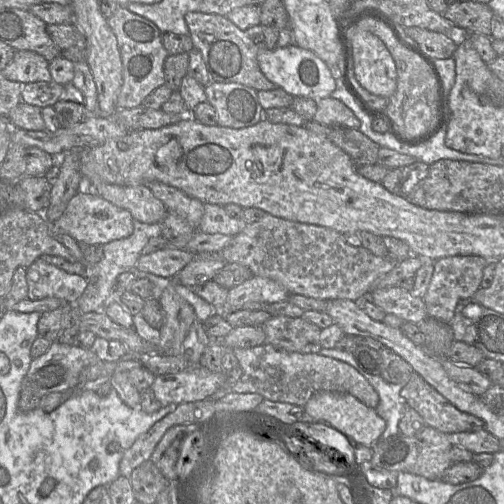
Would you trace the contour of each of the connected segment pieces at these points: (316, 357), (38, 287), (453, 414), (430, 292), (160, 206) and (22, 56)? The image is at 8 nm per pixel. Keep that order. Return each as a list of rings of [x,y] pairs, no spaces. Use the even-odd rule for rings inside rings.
[[[264,343],[253,348],[230,349],[242,368],[242,376],[231,387],[236,393],[257,393],[264,399],[303,406],[318,391],[349,393],[376,409],[379,395],[368,380],[351,365],[319,353],[298,353]]]
[[[40,259],[26,268],[26,279],[29,300],[56,297],[75,303],[88,285],[86,278],[68,273]]]
[[[415,372],[401,389],[401,396],[408,407],[420,414],[426,426],[445,434],[475,432],[484,428],[483,420],[457,409]]]
[[[450,256],[434,261],[433,275],[423,300],[428,317],[450,324],[457,305],[472,298],[480,289],[483,269],[493,261],[488,261],[480,256]]]
[[[102,183],[93,186],[98,195],[128,210],[134,219],[147,223],[162,223],[168,212],[164,203],[159,200],[145,183],[137,186],[121,186]]]
[[[19,50],[1,73],[6,79],[21,84],[50,82],[53,80],[48,65],[49,62],[36,52]]]

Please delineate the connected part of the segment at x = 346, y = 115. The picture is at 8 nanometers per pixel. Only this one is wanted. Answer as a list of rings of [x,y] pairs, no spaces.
[[[328,97],[317,101],[313,121],[325,126],[341,126],[359,129],[360,121],[355,114],[338,99]]]

